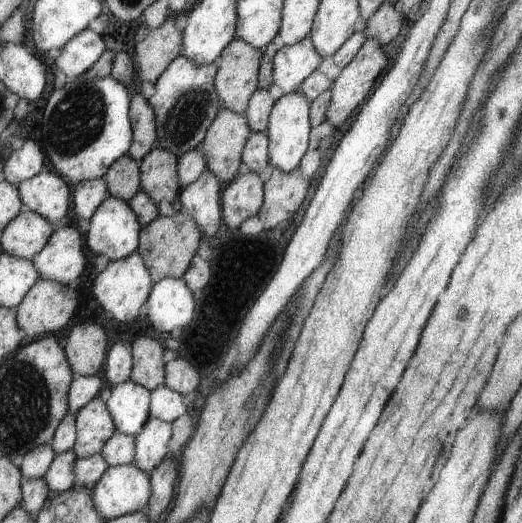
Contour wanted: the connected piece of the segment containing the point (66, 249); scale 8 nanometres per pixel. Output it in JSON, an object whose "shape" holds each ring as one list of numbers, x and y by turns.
{"shape":[[72,224,59,225,45,249,32,261,38,267,41,279,56,280,61,284,74,281,86,267,82,233]]}

